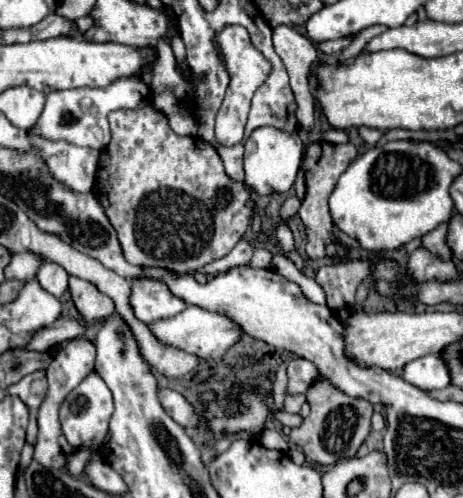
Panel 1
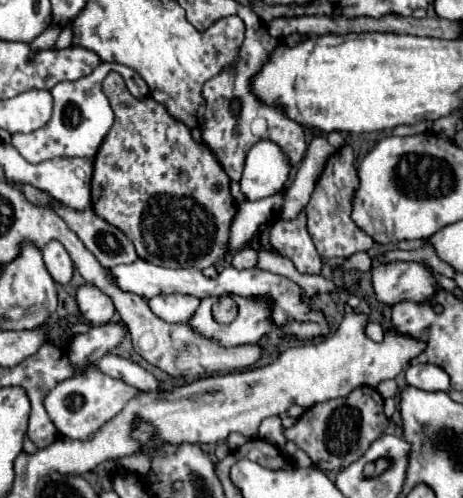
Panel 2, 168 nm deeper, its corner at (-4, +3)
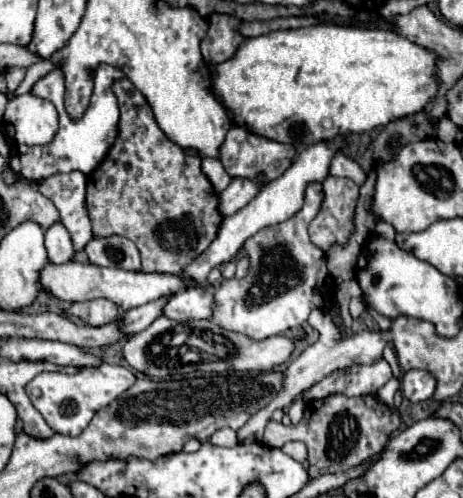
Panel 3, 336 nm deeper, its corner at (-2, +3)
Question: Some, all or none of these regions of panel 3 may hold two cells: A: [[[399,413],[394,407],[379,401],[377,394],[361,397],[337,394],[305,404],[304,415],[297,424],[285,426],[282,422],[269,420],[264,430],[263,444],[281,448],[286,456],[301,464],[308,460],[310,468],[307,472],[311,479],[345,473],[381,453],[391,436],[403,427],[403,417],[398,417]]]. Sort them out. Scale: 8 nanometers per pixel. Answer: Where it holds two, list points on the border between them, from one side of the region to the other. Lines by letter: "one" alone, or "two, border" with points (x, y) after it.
A: two, border (281, 448), (289, 440), (299, 440), (306, 449), (307, 459)

